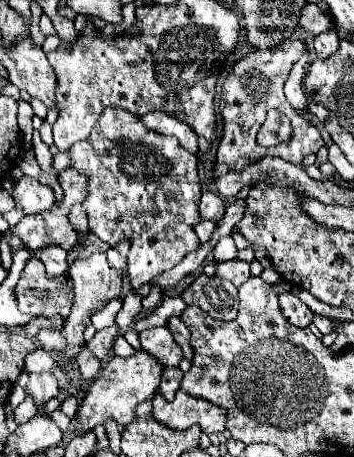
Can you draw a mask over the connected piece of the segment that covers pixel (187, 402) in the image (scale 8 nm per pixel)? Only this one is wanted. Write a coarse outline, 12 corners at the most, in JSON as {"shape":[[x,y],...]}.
{"shape":[[181,389],[173,401],[155,393],[155,421],[181,431],[225,431],[225,409]]}

